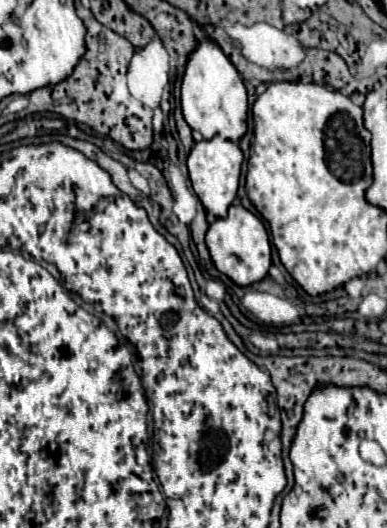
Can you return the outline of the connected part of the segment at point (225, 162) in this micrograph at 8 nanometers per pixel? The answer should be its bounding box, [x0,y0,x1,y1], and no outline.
[187,137,243,217]

